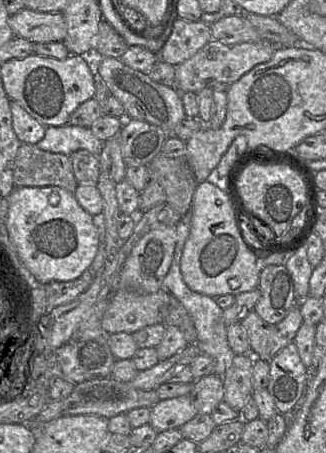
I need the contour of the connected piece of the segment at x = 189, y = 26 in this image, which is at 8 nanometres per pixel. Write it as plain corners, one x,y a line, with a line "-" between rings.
178,17
158,54
158,59
176,66
191,58
212,39
209,24

